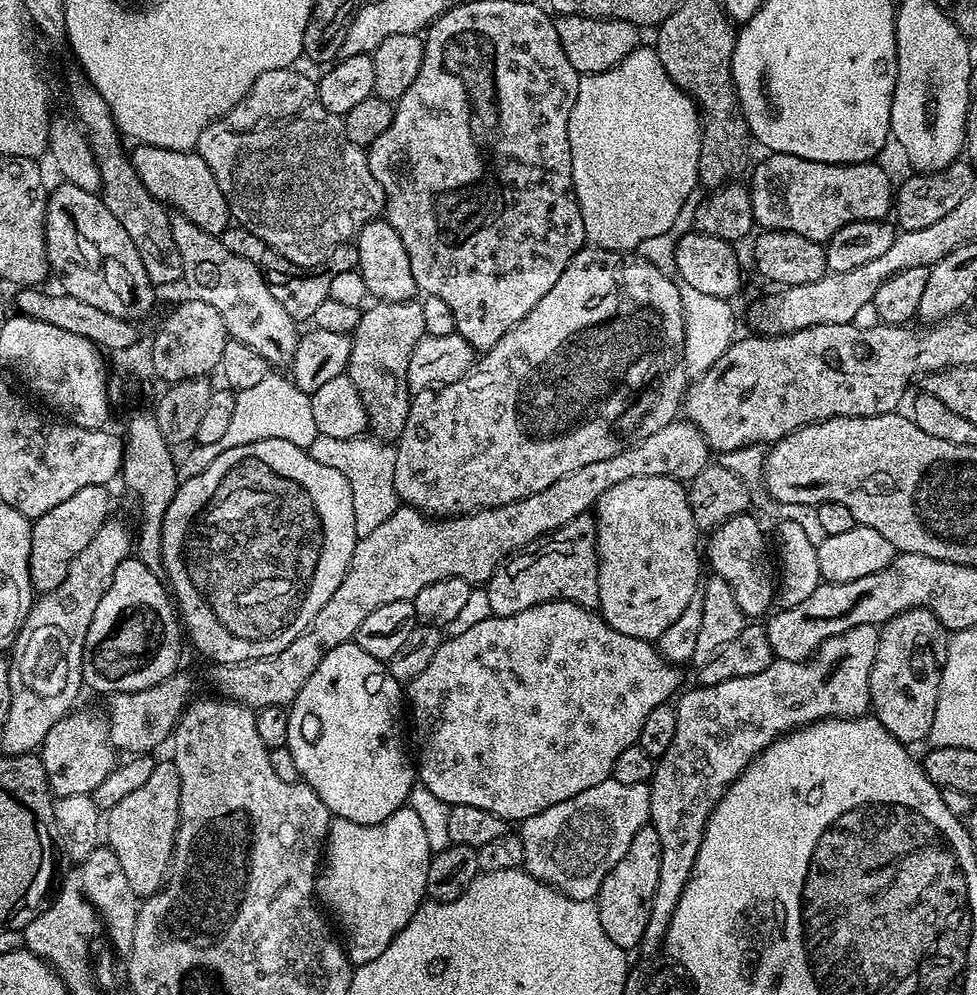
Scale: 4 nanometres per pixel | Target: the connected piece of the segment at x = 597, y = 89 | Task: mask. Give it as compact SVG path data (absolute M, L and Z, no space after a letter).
M637 46L630 55L622 58L614 67L604 72L589 72L581 75L578 86L578 98L574 102L574 110L570 110L570 154L572 155L572 189L576 192L576 201L582 214L584 234L589 245L605 248L611 252L631 253L646 238L657 237L663 231L670 230L674 218L686 201L686 196L698 187L698 154L700 153L700 113L695 100L684 92L666 74L662 62L658 58L655 47Z

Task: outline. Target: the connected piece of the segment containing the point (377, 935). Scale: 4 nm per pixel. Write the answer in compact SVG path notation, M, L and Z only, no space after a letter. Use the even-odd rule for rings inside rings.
M407 806L394 810L390 818L377 824L359 824L339 818L329 823L328 838L322 853L322 867L314 885L314 896L330 916L332 911L331 919L338 928L340 923L342 943L348 953L348 961L353 966L374 962L374 958L378 958L378 954L382 954L382 950L386 950L386 946L394 942L402 926L406 926L406 922L410 922L421 904L425 903L433 855L422 821L418 819L418 814L414 814L414 810Z

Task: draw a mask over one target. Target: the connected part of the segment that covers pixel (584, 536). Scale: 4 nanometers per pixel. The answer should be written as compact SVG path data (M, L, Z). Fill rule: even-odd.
M591 511L566 522L550 538L508 557L497 568L486 587L493 616L518 614L548 600L574 602L583 608L599 609L598 566L596 561L596 518Z

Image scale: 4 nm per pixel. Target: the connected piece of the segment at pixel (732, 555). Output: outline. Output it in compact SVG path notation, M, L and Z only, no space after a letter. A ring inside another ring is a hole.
M752 514L735 516L722 522L722 526L713 528L707 533L706 540L707 567L709 564L711 571L732 587L745 617L767 617L776 599L778 572L774 567L773 557L772 560L768 557L768 540L764 537L759 522Z

